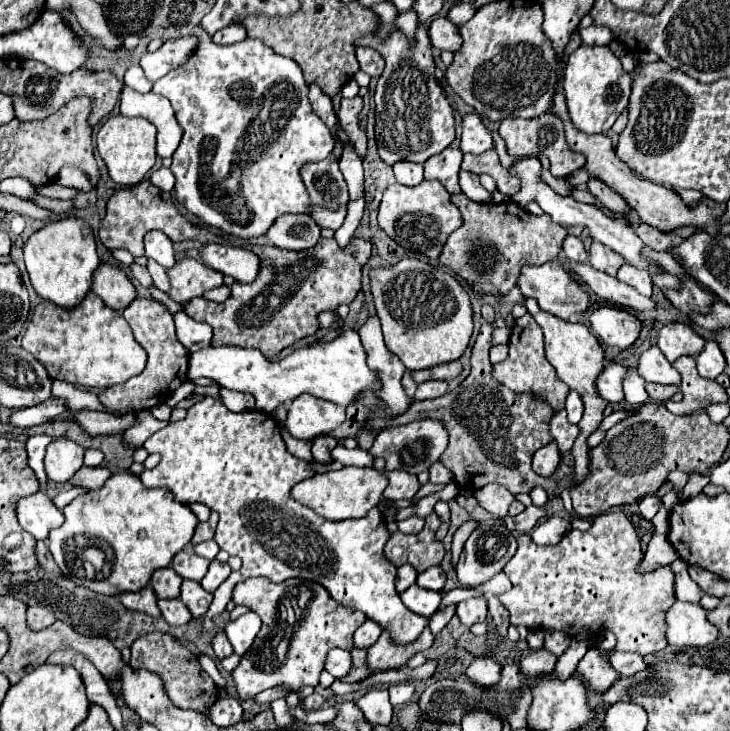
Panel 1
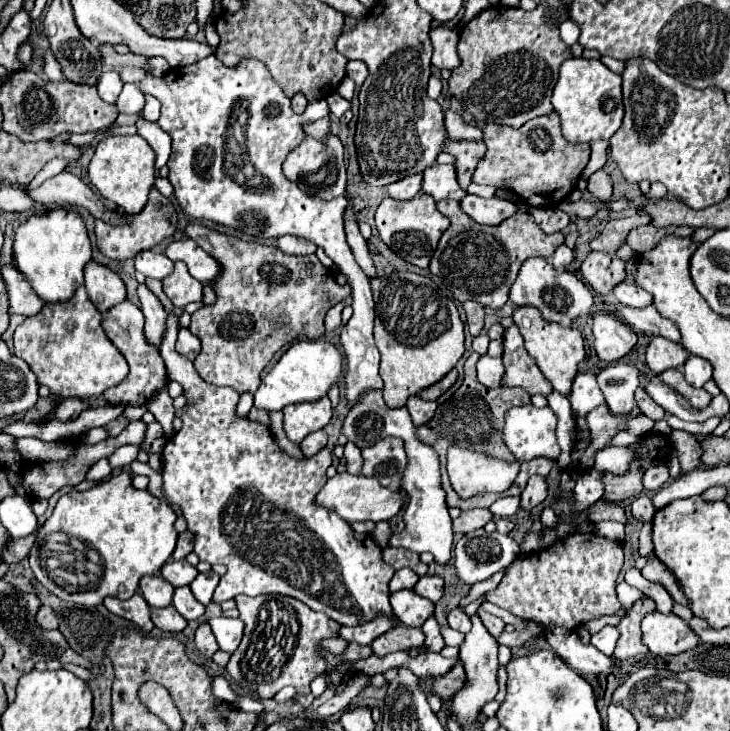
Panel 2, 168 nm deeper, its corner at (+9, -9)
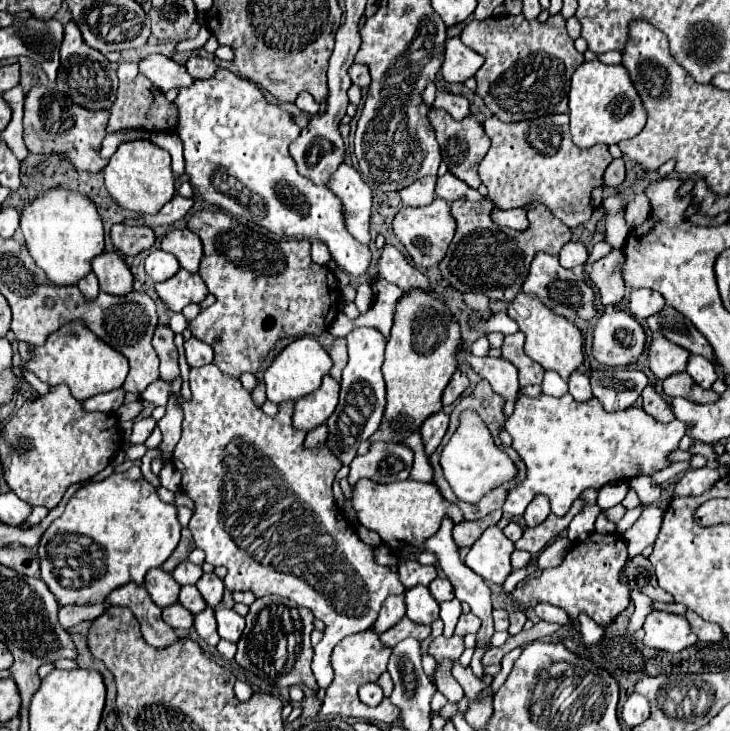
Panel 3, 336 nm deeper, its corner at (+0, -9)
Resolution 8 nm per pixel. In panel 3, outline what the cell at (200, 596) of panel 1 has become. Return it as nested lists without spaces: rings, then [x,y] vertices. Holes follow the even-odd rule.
[[[184,585],[184,587],[180,589],[178,601],[180,601],[180,605],[184,605],[186,609],[190,609],[190,613],[194,613],[194,615],[206,609],[204,599],[202,599],[200,591],[198,591],[194,585]]]

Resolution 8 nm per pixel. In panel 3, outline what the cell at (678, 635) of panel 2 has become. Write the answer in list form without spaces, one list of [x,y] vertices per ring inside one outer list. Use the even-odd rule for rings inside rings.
[[[652,611],[644,623],[644,645],[668,653],[678,653],[696,643],[696,635],[682,615]]]

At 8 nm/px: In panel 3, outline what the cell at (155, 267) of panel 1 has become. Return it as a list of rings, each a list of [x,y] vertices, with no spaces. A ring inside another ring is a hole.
[[[214,365],[190,369],[190,389],[190,401],[178,399],[184,421],[182,437],[174,451],[174,467],[182,473],[182,489],[196,503],[196,513],[188,525],[194,543],[206,553],[208,563],[228,569],[224,577],[226,589],[252,591],[256,597],[280,595],[310,609],[316,619],[324,621],[324,637],[314,647],[312,673],[318,687],[326,689],[334,675],[330,653],[336,643],[348,635],[370,629],[384,599],[392,593],[402,593],[404,585],[388,567],[376,565],[374,549],[358,539],[352,523],[336,507],[332,483],[342,465],[338,465],[338,459],[334,459],[326,447],[304,447],[306,433],[292,425],[292,401],[280,403],[278,413],[270,417],[254,405],[250,393],[236,377],[224,375]]]

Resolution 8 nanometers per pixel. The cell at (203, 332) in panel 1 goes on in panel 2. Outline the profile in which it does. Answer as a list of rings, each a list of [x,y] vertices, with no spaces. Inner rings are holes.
[[[181,327],[179,329],[179,337],[177,337],[177,353],[181,353],[183,357],[187,357],[189,361],[195,361],[195,357],[199,355],[199,337],[195,337],[189,329]]]

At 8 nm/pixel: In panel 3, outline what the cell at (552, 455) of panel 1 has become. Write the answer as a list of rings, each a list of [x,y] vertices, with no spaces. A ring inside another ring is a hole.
[[[538,495],[538,499],[532,499],[532,503],[524,511],[524,521],[528,527],[540,525],[550,515],[550,501],[544,495]]]

